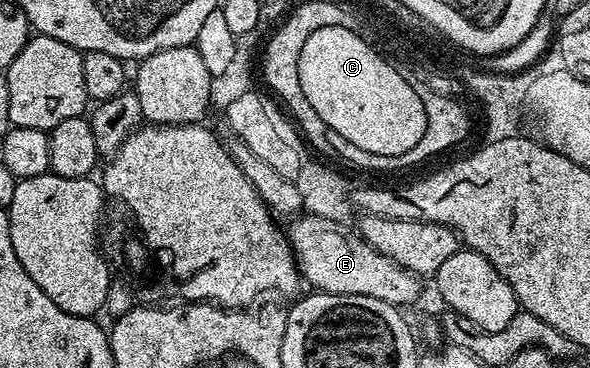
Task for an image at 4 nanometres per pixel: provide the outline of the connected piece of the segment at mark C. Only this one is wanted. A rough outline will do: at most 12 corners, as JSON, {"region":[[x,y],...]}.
{"region":[[351,29],[302,47],[317,111],[369,151],[405,151],[417,95]]}

